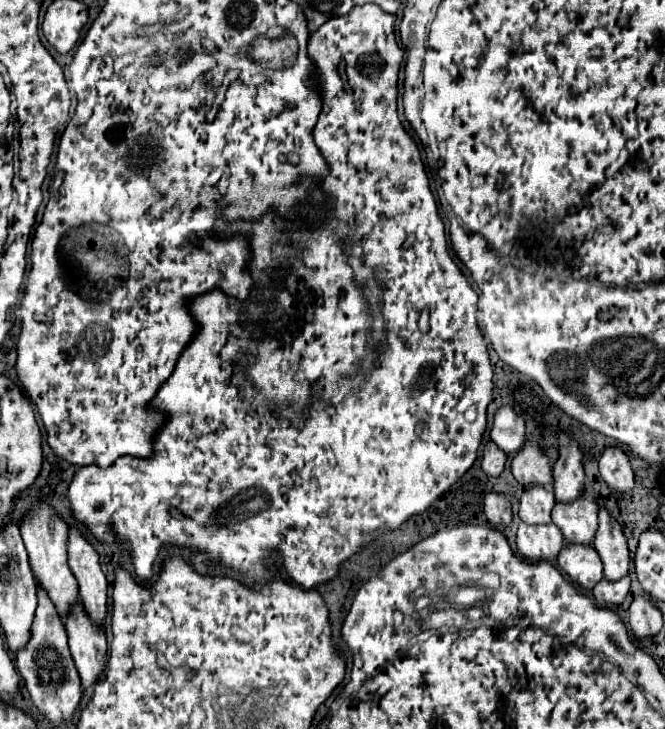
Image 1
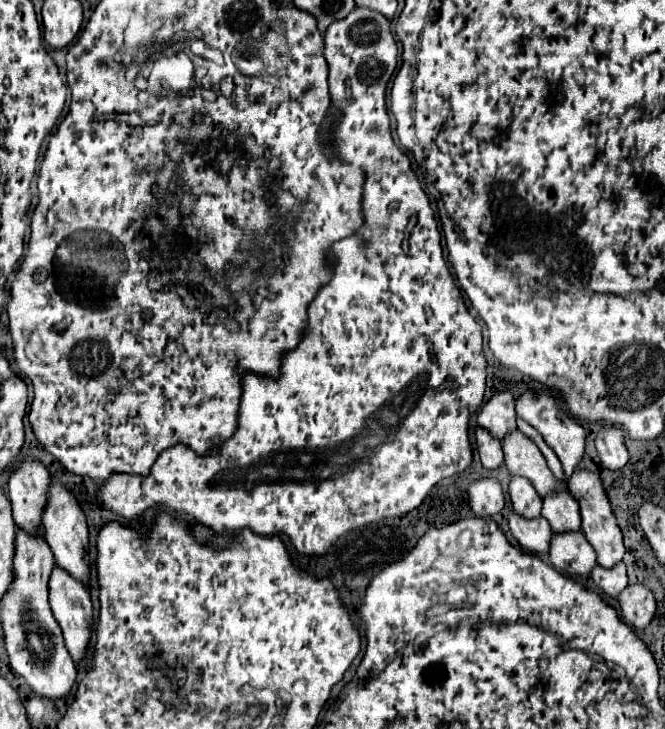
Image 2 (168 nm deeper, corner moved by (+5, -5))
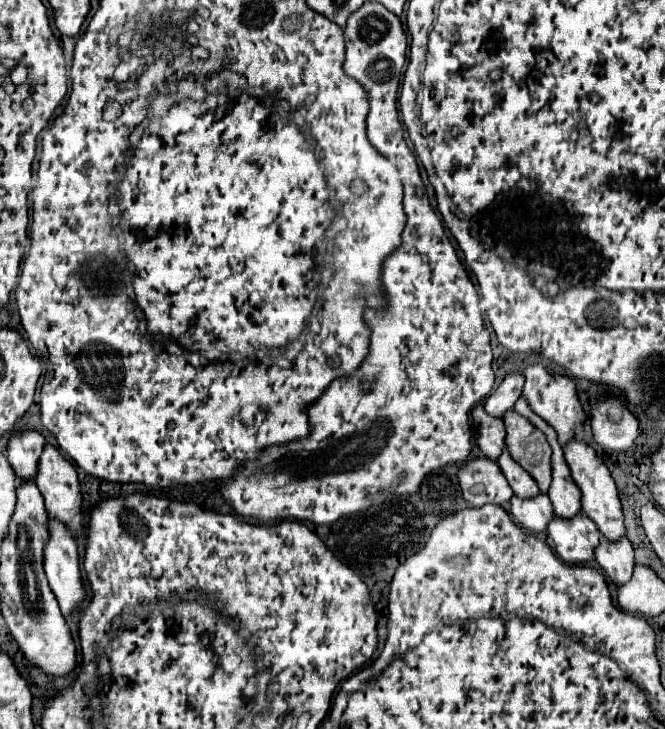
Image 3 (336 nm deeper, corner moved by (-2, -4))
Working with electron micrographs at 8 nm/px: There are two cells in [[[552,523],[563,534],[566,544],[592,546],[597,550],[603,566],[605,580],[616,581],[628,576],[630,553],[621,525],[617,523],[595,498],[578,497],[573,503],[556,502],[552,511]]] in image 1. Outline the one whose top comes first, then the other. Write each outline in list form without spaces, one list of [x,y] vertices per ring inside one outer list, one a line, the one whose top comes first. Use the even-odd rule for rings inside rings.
[[[578,497],[573,503],[556,502],[552,511],[552,523],[563,534],[566,544],[592,546],[597,535],[599,501]]]
[[[600,502],[598,507],[598,529],[592,547],[601,559],[604,579],[612,582],[628,576],[630,550],[621,525]]]

